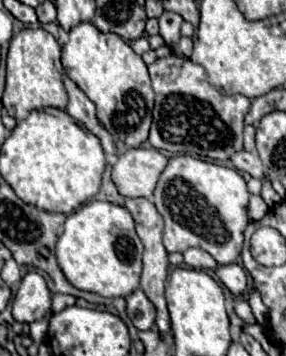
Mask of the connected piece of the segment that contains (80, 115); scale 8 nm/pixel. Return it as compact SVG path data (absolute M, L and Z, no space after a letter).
M64 75L64 87L68 91L68 107L66 107L66 113L72 115L82 127L86 127L90 133L94 133L100 143L102 143L102 149L106 151L106 155L114 155L116 153L116 145L114 145L114 139L112 135L96 121L96 113L94 113L94 103L78 89L78 85Z

